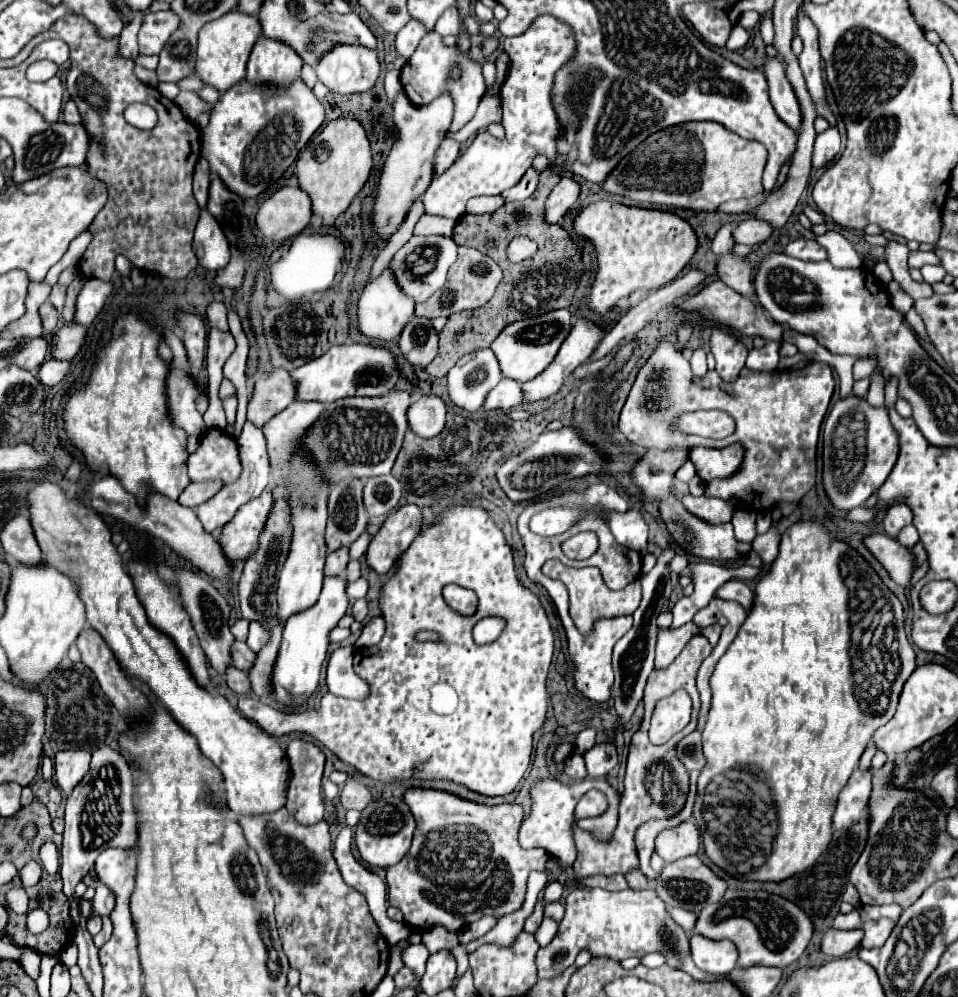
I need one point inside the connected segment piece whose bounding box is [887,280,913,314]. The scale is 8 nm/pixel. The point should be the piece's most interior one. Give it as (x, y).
(901, 301)

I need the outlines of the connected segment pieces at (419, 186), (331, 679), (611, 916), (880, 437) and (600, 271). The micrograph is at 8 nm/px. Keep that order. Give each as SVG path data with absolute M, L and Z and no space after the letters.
M399 90L395 96L395 102L393 102L393 112L395 112L393 116L395 116L395 126L399 130L399 138L395 140L391 154L381 170L381 180L377 186L377 198L375 198L375 208L373 208L375 232L381 238L387 238L397 230L397 226L403 222L409 206L419 196L423 196L423 192L431 184L433 154L435 154L439 142L445 138L445 130L451 124L453 100L449 94L441 94L431 104L425 104L425 106L403 104L403 90Z
M339 646L329 656L327 686L329 686L329 692L337 696L363 700L369 694L369 686L367 682L359 680L359 676L353 672L353 656L351 646Z
M577 888L567 896L567 910L559 922L559 932L549 946L537 952L539 978L553 978L569 968L581 948L589 948L593 956L609 956L613 960L625 960L629 956L645 956L651 952L665 952L667 964L681 968L695 980L713 980L703 974L689 956L689 938L681 926L677 926L665 910L665 904L657 898L655 890L621 890L609 892L603 888Z
M855 396L839 400L823 424L823 488L831 504L845 512L863 506L887 480L897 452L897 434L885 408L871 408L867 400Z
M593 202L583 208L575 222L575 232L585 236L597 248L597 278L589 296L589 308L605 314L615 308L619 298L637 288L657 288L673 280L693 258L699 248L693 226L675 212L625 206L621 202Z

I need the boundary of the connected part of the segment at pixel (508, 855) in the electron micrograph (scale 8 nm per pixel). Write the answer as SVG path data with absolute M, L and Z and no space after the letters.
M407 788L403 800L411 808L411 814L415 816L417 830L411 850L405 854L405 858L399 864L387 868L387 898L391 906L397 906L403 912L407 924L417 926L419 930L443 924L445 928L459 932L473 920L479 920L483 914L505 916L521 908L529 872L545 870L547 862L545 850L541 848L523 850L517 842L517 832L525 818L521 804L511 802L499 806L485 806L469 802L445 790L423 790L423 788Z

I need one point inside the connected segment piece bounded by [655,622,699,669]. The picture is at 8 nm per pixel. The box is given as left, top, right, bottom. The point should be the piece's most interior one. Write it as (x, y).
(669, 643)

